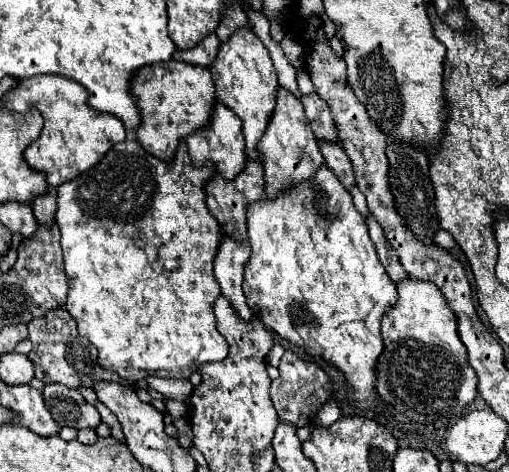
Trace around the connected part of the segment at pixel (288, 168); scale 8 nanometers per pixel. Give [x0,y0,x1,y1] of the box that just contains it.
[258,85,324,197]

